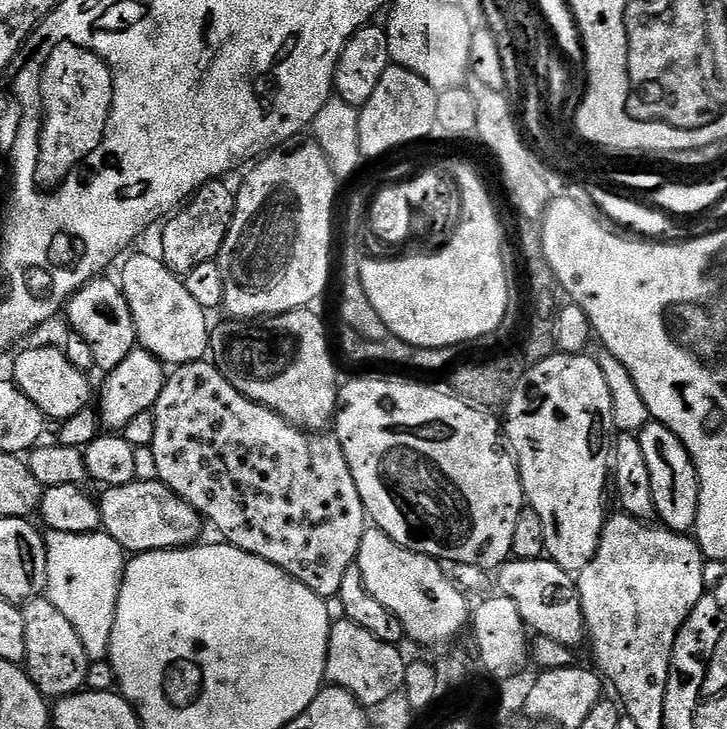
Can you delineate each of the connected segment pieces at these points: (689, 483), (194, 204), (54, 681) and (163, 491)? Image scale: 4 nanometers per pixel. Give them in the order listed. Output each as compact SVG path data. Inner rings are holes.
M650 422L638 435L642 455L650 469L650 486L654 486L654 506L659 523L671 532L691 533L698 518L700 479L686 446L682 446L680 439L664 424Z
M218 179L201 186L179 211L167 217L163 225L165 228L160 232L158 255L164 265L181 278L194 270L194 266L202 266L202 262L219 257L222 242L232 225L232 215L236 212L236 192L224 183L223 179Z
M32 598L23 605L22 622L26 622L26 658L24 664L38 691L46 698L69 696L81 691L88 678L89 658L84 652L74 626L46 598Z
M137 478L126 486L104 488L98 496L100 522L103 531L128 554L166 552L173 548L186 548L201 539L202 517L194 506L187 504L178 494L171 492L159 479Z

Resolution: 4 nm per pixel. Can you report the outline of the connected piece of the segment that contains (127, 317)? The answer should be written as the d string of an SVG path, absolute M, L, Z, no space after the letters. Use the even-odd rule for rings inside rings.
M97 278L91 280L80 292L75 292L66 305L68 324L71 331L94 350L96 368L109 373L126 359L132 349L137 347L136 327L130 314L130 306L124 297L124 290L115 279Z

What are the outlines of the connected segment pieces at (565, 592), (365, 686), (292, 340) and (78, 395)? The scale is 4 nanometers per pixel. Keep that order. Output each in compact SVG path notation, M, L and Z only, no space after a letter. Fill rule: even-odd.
M547 558L538 560L509 559L507 564L500 565L499 591L513 600L518 606L525 625L533 633L550 638L556 644L562 644L572 650L579 640L586 636L584 615L580 605L580 593L576 591L575 579L566 570Z
M337 619L328 635L328 653L324 667L327 683L344 688L365 706L376 705L404 687L406 660L400 657L400 650L395 644L374 638L370 630L362 630L362 626L354 622Z
M299 308L255 322L228 322L210 336L210 352L224 377L246 398L274 410L296 428L320 434L336 414L338 379L328 332L316 310Z
M63 347L57 348L28 348L16 360L16 365L10 373L11 379L16 387L38 406L38 410L49 421L57 420L63 422L74 418L83 408L89 407L94 400L94 388L89 373L82 371L70 358L64 353Z

